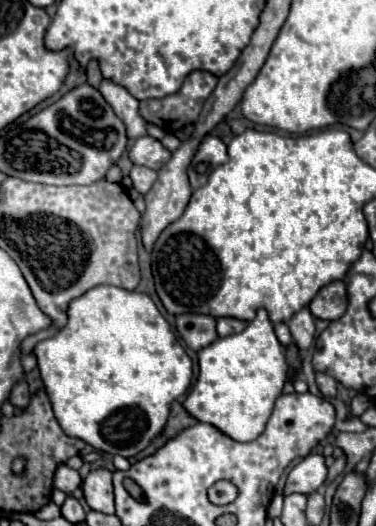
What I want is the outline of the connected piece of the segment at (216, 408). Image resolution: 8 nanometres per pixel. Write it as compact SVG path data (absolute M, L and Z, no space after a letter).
M260 309L242 333L220 337L198 351L198 363L200 373L184 401L186 411L198 421L218 427L234 441L254 441L266 427L288 371L284 347L274 335L268 313Z

